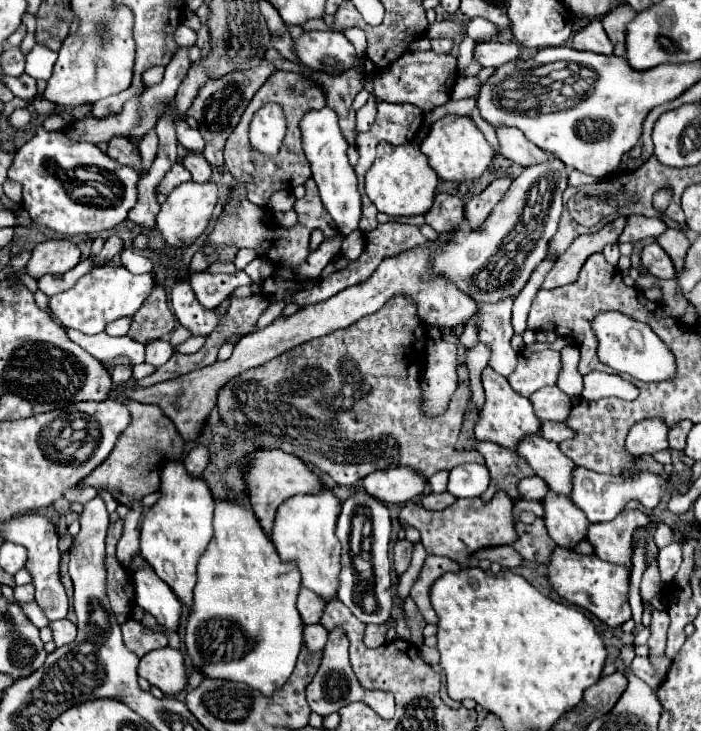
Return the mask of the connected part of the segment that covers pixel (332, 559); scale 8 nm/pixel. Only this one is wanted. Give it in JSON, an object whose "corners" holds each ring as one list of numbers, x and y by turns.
{"corners":[[325,489,319,495,299,495,283,501,277,509,277,519,273,525,273,545,281,561,295,563,301,573,301,585,311,589,325,601,333,599,339,589,341,545,335,537,335,523,339,511,339,499,329,489]]}

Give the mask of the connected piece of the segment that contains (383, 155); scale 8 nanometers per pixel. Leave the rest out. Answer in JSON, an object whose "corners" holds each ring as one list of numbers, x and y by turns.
{"corners":[[381,141,381,145,377,145,377,157,365,175,365,191,381,213,387,213,391,217,423,215,433,205,437,181,437,173,433,173,429,159,421,153,417,143,395,147]]}

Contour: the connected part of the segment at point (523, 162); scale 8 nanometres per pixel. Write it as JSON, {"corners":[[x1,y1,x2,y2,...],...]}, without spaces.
{"corners":[[499,125,495,127,497,139,499,139,499,153,511,161,515,161,521,167,533,165,533,163,541,163,545,161,545,151,539,149,537,145,533,145,519,129,513,127,505,127]]}

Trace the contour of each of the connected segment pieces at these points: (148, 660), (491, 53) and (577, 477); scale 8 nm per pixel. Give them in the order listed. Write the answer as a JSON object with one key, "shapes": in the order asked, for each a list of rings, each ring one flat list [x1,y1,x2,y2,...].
{"shapes":[[[161,647,141,657,137,673,151,685,157,685,165,695,177,695,185,685,185,663,179,649]],[[487,41,477,43,473,49,473,57,481,67,501,67,511,59,517,59,521,53,521,47,517,43,499,43,499,41]],[[575,465,573,489,569,499,587,515,591,523,599,523,599,521,611,521,615,513,623,511,631,499,637,499,645,509,651,511,657,507,663,495,667,495,673,487,675,487,673,479,663,479,659,473,651,473,651,471,633,471,621,477,609,477,609,475,599,475]]]}

